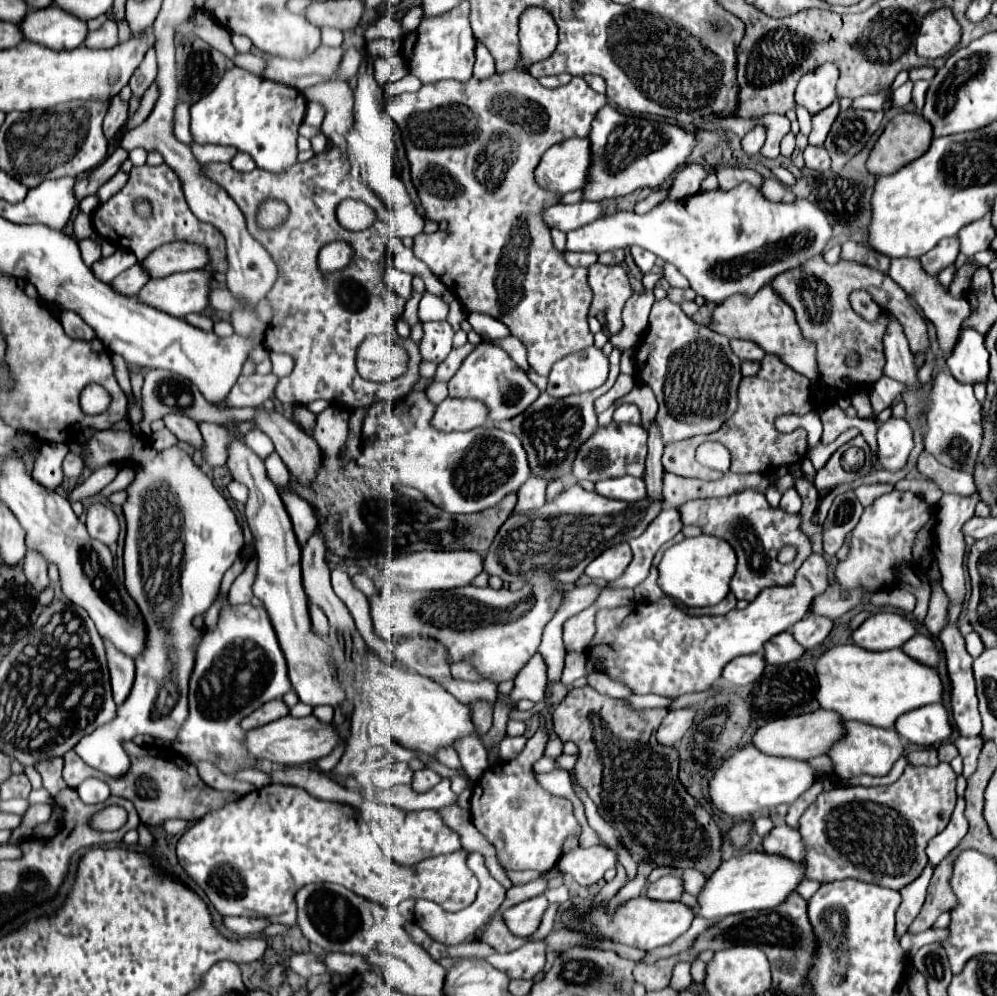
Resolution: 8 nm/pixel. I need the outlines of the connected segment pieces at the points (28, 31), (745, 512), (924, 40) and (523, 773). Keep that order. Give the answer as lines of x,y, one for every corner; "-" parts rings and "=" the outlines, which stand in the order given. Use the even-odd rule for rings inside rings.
54,5
42,11
30,11
22,23
22,33
24,39
60,51
80,47
88,35
88,27
86,21
=
744,491
720,499
694,499
690,503
684,503
680,511
684,525
700,525
702,531
708,535
726,537
726,541
730,541
730,545
736,549
738,567
730,581
730,591
736,595
736,599
752,601
764,587
792,583
798,567
812,555
812,541
800,529
802,517
798,513
790,515
782,509
772,509
766,497
760,493
-
782,545
798,547
798,555
792,565
778,563
776,555
=
938,9
926,15
920,27
916,51
922,57
940,57
952,51
960,41
960,25
950,9
=
546,707
540,713
538,731
534,733
534,737
530,737
526,753
502,765
492,765
478,779
478,787
474,783
472,823
496,847
498,859
506,869
516,869
516,871
534,869
538,873
548,873
552,867
556,867
566,837
574,833
580,835
580,825
574,817
572,801
556,797
546,789
540,789
540,783
532,769
538,757
544,757
544,749
548,743
548,727
546,727
548,709
550,707

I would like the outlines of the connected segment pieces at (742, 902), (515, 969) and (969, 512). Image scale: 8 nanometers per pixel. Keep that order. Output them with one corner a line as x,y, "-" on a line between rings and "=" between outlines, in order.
748,851
724,861
718,871
706,881
704,891
698,897
700,909
696,915
704,919
718,919
726,915
746,913
752,909
772,909
782,905
790,893
798,889
798,885
806,879
806,861
792,861
784,855
770,855
=
528,941
516,951
510,951
506,955
494,953
486,961
504,971
510,979
532,979
544,969
546,945
542,941
=
974,491
972,495
944,495
938,503
938,511
936,511
936,529
934,529
934,537
936,537
936,557
938,557
938,565
940,565
940,573
942,573
942,587
946,591
946,595
950,597
950,601
962,601
966,595
966,585
964,585
964,535
962,535
962,525
974,515
974,509
980,501
980,493

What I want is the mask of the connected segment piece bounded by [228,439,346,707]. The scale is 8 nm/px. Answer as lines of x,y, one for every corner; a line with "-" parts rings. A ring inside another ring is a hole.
236,439
230,445
230,459
228,469
234,477
234,481
240,481
248,485
250,497
246,501
246,519
254,537
254,547
258,555
258,575
254,581
254,595
262,599
270,621
274,625
274,631
278,635
278,641
282,645
282,651
286,653
288,663
288,677
292,681
292,689
298,693
300,701
306,705
332,705
336,707
346,699
342,691
338,691
338,683
334,683
334,671
326,667
326,643
322,639
314,639
310,635
310,615
308,615
308,599
302,587
300,577
300,545
292,531
292,523
286,515
286,509
282,507
282,499
278,495
278,489
270,483
266,477
264,463
254,455
242,439

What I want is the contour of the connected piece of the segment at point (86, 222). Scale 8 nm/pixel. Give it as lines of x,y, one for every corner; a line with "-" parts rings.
78,213
76,221
74,221
74,235
76,235
76,241
88,239
92,233
94,233
94,229
92,229
92,221
90,221
90,215

